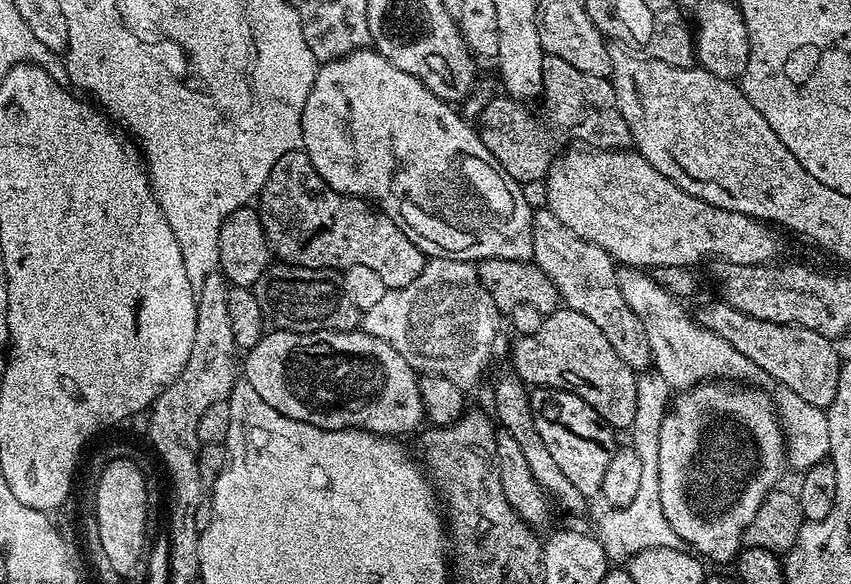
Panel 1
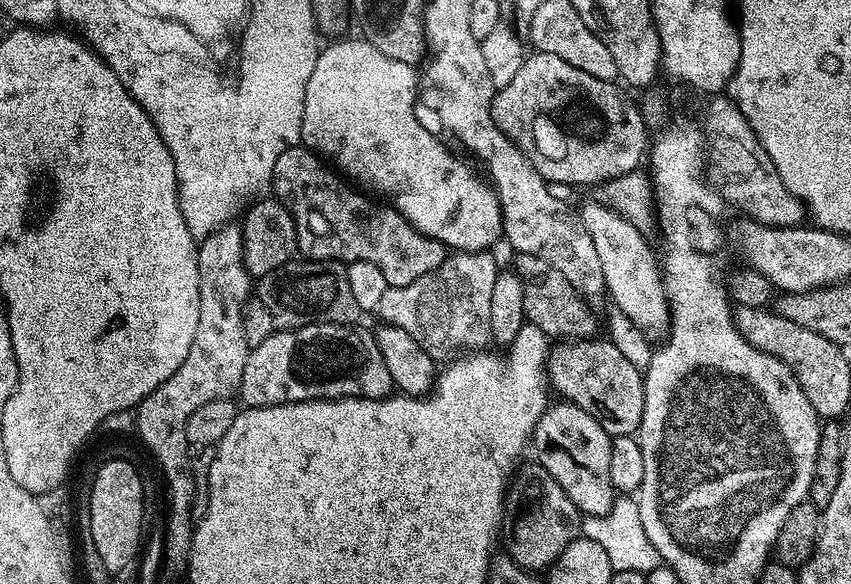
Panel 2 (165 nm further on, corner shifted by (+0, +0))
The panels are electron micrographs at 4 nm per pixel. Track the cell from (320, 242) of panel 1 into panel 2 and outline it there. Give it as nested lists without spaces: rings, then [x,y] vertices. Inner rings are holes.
[[[288,148],[286,154],[274,162],[270,181],[270,188],[276,191],[273,192],[275,199],[285,204],[294,218],[296,246],[301,257],[374,262],[374,266],[382,270],[389,288],[410,286],[410,282],[418,282],[422,274],[430,274],[430,270],[442,266],[446,258],[442,242],[424,236],[396,208],[375,199],[367,200],[363,191],[349,186],[331,167],[320,168],[320,163],[321,157],[310,148]]]

